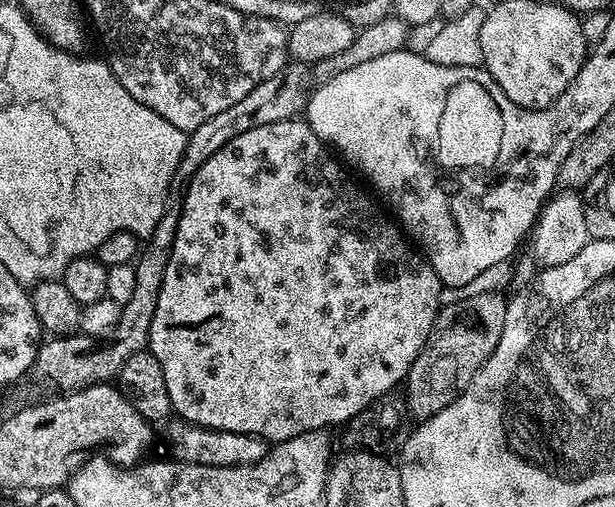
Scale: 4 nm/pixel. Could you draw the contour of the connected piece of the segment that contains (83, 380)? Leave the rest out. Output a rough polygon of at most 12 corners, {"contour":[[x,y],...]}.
{"contour":[[180,208],[133,265],[135,291],[104,339],[53,337],[28,380],[42,394],[112,382],[148,346]]}

